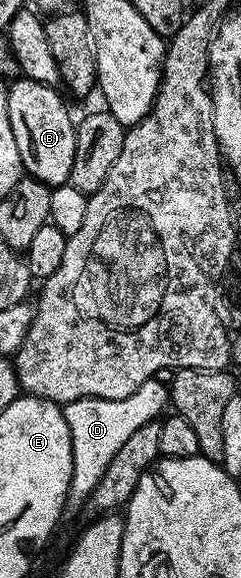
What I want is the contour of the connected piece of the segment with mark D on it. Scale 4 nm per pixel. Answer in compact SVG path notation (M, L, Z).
M154 378L143 382L143 386L135 390L135 394L122 400L86 398L72 400L70 404L64 405L63 411L67 418L67 426L71 430L73 451L72 491L89 493L99 482L99 478L103 478L103 470L111 466L111 458L119 454L119 446L123 446L123 442L127 442L127 438L131 438L131 434L135 434L139 426L154 423L166 411L164 408L167 408L169 403L168 387Z

